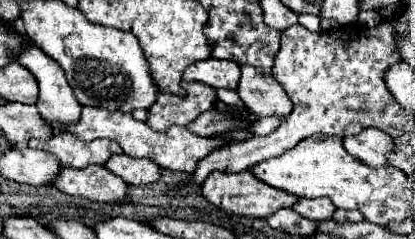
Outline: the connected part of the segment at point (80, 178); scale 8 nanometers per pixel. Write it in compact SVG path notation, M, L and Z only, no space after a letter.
M105 166L89 168L61 168L53 180L61 192L83 196L93 202L119 202L125 196L127 184L111 174Z

